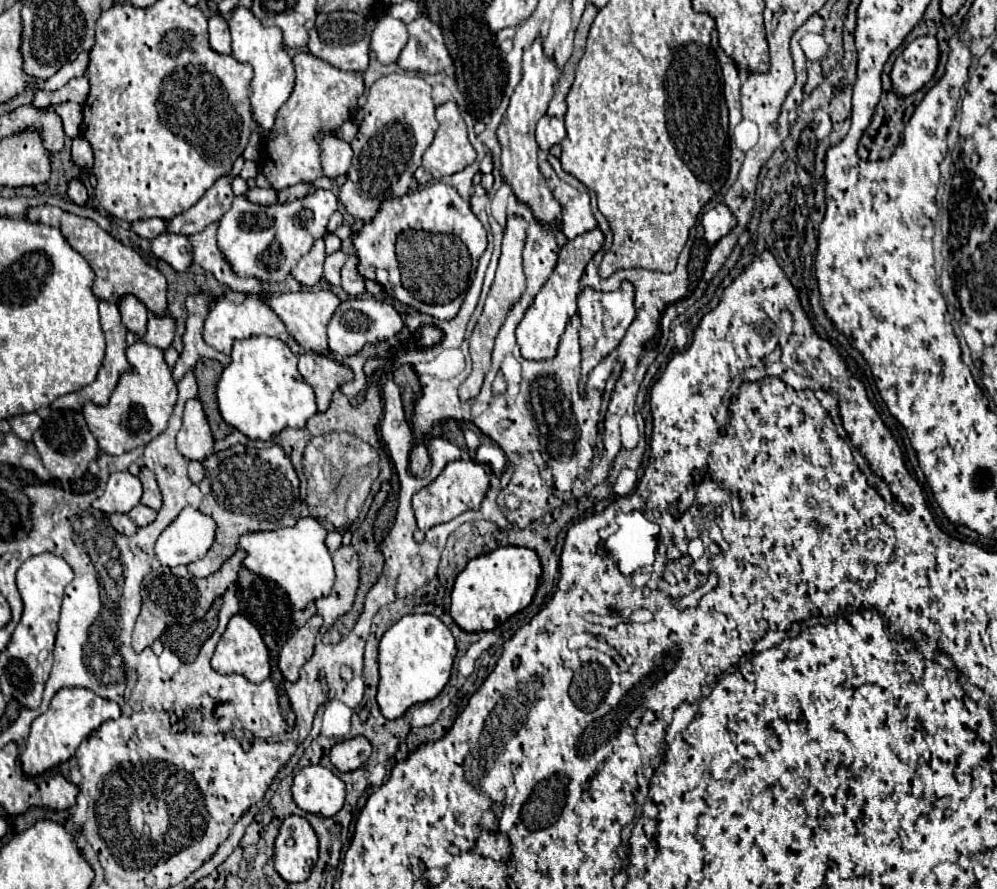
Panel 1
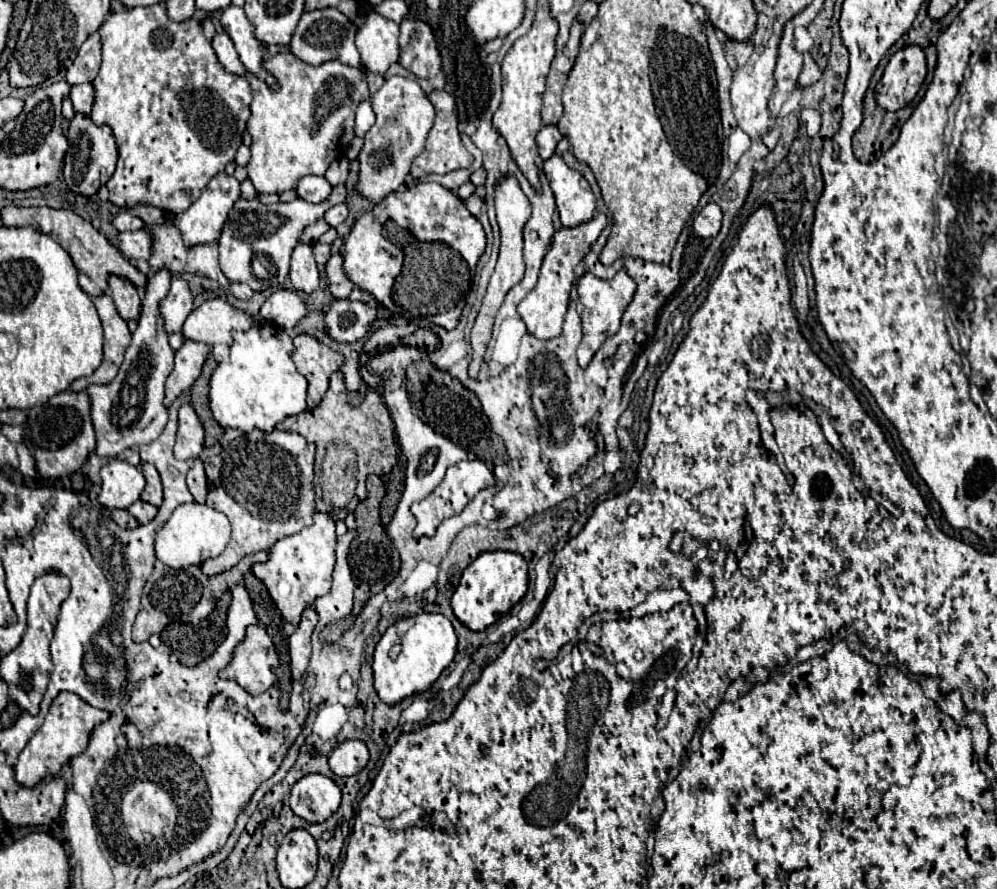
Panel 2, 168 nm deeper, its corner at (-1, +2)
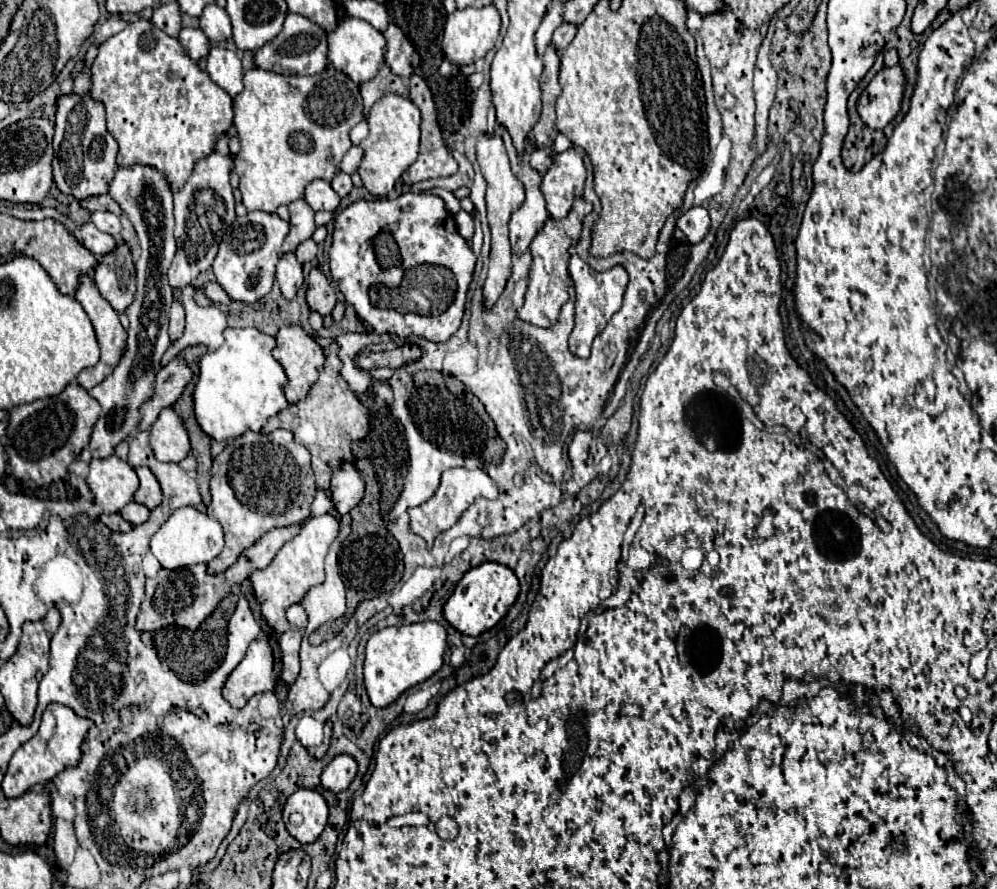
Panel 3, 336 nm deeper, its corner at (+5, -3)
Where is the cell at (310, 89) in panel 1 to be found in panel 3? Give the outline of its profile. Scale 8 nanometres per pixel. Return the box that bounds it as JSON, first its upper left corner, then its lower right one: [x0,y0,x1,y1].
[234,66,362,214]

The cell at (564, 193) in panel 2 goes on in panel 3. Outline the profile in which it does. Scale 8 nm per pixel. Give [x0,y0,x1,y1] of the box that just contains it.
[542,148,586,218]

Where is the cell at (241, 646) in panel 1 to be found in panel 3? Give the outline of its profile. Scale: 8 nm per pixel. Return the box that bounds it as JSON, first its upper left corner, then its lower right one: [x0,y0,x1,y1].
[224,638,274,708]

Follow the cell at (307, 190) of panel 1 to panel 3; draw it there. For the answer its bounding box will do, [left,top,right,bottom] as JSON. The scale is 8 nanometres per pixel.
[306,180,340,212]

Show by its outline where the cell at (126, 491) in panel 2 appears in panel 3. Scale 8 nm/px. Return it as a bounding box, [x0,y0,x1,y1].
[86,454,138,514]

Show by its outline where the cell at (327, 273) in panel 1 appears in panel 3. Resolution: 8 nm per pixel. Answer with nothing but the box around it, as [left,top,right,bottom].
[294,238,316,264]

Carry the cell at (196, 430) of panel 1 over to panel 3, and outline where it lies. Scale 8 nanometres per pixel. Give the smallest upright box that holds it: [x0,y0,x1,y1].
[150,408,190,462]

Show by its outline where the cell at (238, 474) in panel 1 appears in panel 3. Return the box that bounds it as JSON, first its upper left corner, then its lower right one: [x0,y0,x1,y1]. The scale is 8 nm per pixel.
[208,428,316,572]

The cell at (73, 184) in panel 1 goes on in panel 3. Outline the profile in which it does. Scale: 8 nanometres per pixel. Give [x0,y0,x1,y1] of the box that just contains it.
[52,94,118,200]

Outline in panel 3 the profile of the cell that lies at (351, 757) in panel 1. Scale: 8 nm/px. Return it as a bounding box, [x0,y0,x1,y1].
[322,754,358,792]

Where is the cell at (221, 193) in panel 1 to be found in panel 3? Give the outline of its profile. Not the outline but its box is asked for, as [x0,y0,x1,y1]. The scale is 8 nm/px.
[80,194,122,214]

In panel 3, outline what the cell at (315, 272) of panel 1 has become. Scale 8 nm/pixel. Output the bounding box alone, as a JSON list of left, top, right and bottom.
[276,252,304,300]

